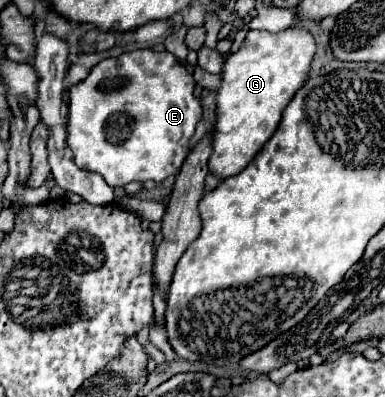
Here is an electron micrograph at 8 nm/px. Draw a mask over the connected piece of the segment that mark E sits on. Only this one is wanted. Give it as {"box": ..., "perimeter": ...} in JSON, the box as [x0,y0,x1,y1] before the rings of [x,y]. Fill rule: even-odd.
{"box":[67,49,203,187],"perimeter":[[[139,49],[97,63],[85,81],[69,89],[67,145],[73,151],[77,167],[99,173],[111,187],[123,187],[131,181],[145,183],[149,179],[161,183],[167,177],[177,175],[203,115],[203,107],[193,95],[193,87],[193,75],[167,51],[157,53],[151,49]]]}

